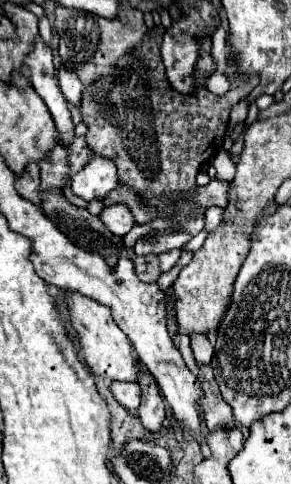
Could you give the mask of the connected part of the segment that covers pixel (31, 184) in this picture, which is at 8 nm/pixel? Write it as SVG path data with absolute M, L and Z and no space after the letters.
M30 163L24 171L24 175L16 177L16 191L32 201L34 205L42 207L42 199L40 199L40 169L36 163Z

